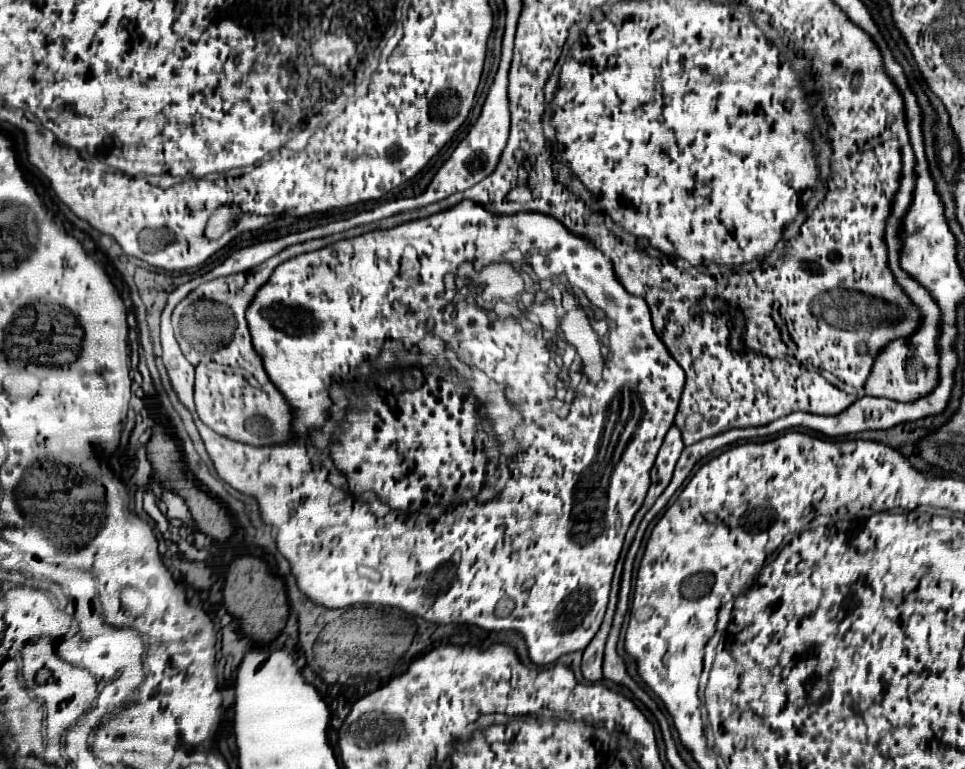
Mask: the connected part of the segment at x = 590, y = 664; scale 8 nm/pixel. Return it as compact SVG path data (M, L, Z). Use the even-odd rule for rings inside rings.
M613 611L605 613L605 621L601 623L601 629L597 631L597 637L593 637L593 641L587 645L587 649L583 651L583 675L585 679L597 683L603 679L603 655L605 655L605 641L613 623Z

